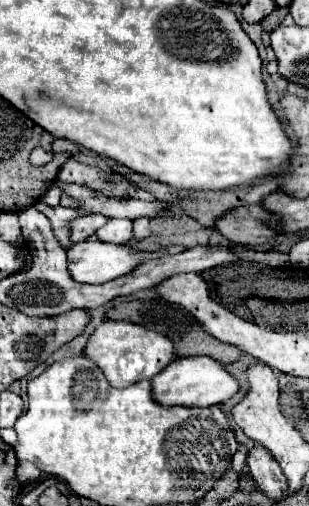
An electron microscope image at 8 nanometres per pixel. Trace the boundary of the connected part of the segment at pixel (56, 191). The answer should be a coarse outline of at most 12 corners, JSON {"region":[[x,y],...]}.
{"region":[[53,184],[40,201],[49,206],[60,204],[61,190]]}

